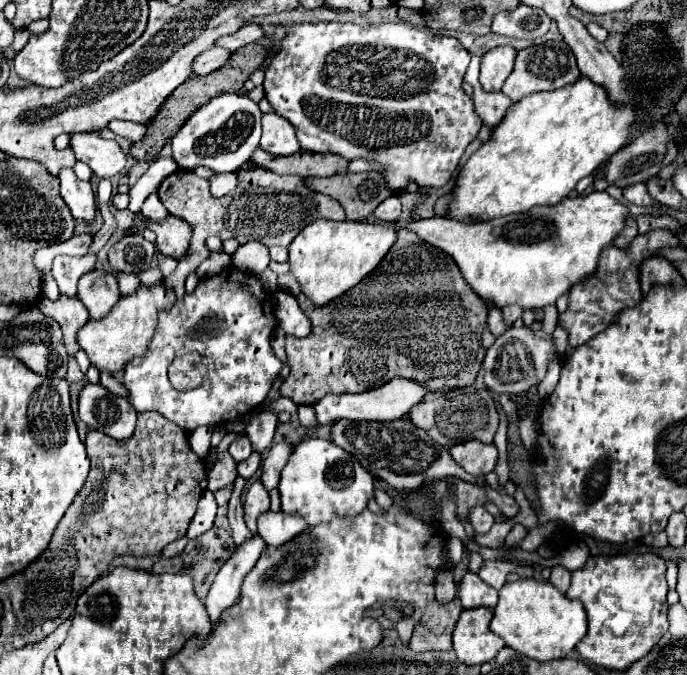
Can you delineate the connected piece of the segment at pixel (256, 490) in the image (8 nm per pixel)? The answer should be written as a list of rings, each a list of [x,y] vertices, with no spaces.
[[[260,481],[252,483],[246,493],[246,499],[244,499],[244,521],[252,533],[256,533],[256,519],[262,513],[266,513],[268,507],[270,507],[268,491],[264,491]]]

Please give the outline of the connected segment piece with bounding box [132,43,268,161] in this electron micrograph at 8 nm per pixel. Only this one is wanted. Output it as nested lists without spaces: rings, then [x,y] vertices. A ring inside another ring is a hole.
[[[252,43],[248,47],[242,47],[240,51],[236,51],[232,55],[232,59],[228,61],[228,67],[222,67],[220,71],[214,71],[206,77],[192,77],[188,79],[188,83],[184,83],[184,87],[178,87],[172,97],[168,97],[168,103],[164,103],[164,107],[160,109],[160,115],[156,115],[156,123],[152,123],[152,127],[148,127],[144,141],[134,143],[132,145],[132,157],[138,161],[154,161],[158,157],[158,153],[162,151],[164,143],[170,141],[180,127],[188,121],[190,115],[194,115],[194,111],[198,111],[204,103],[208,103],[212,97],[220,95],[220,93],[236,93],[244,89],[244,83],[250,79],[250,75],[262,67],[262,63],[268,57],[268,45],[260,45],[260,43]]]

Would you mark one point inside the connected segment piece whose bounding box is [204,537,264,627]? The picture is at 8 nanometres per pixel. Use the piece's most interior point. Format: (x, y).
(225, 591)

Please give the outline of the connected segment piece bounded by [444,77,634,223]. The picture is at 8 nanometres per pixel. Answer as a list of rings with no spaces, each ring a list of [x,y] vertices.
[[[584,77],[580,83],[556,91],[526,95],[508,107],[504,119],[492,129],[492,137],[458,171],[452,189],[452,201],[448,203],[444,217],[462,223],[480,223],[512,213],[526,213],[538,205],[560,203],[564,197],[568,197],[568,193],[582,177],[592,175],[610,155],[614,155],[626,143],[632,121],[634,109],[614,107],[606,91]]]

